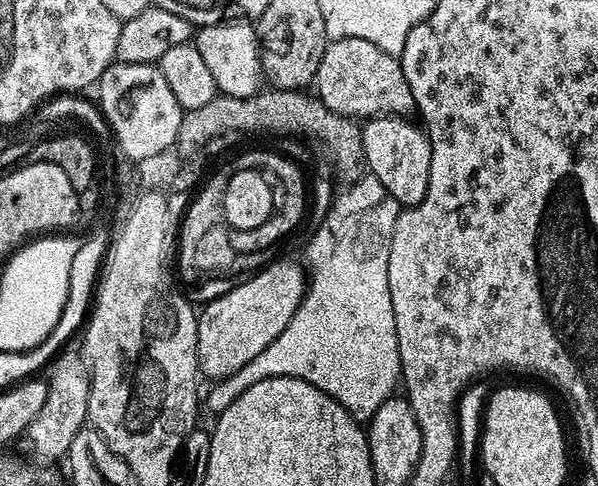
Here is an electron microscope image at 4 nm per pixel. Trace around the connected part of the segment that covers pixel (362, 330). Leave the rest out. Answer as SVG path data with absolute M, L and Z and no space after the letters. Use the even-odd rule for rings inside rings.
M361 176L356 179L354 186L349 186L345 191L338 193L333 199L333 205L329 207L327 216L323 221L316 223L313 239L309 242L309 247L305 250L304 261L307 263L307 285L305 295L299 304L299 308L291 320L287 324L287 328L283 328L283 332L279 332L279 336L275 336L275 340L271 340L271 344L267 344L267 348L263 348L263 352L259 352L259 356L255 356L255 360L248 362L243 368L239 368L239 372L235 372L230 378L223 378L212 383L213 386L209 390L209 395L204 395L203 406L210 410L213 416L222 414L239 396L243 396L243 392L247 392L247 388L251 388L251 384L259 384L259 380L267 380L268 378L298 378L299 380L307 380L307 384L311 384L315 388L319 388L319 392L323 392L340 404L349 414L356 417L357 421L365 424L373 417L373 413L379 408L379 404L383 404L383 400L394 397L396 388L398 389L401 382L401 361L399 360L399 340L395 336L395 312L391 308L391 288L387 288L387 260L391 260L391 236L395 232L395 220L401 215L403 209L401 203L395 200L395 196L391 196L391 192L387 192L387 188L383 188L383 184L379 184L379 180L372 176Z

